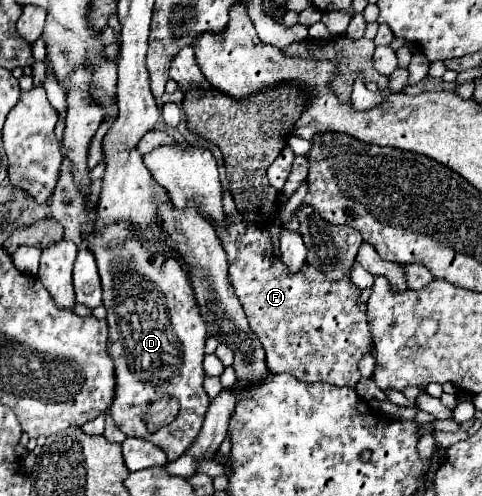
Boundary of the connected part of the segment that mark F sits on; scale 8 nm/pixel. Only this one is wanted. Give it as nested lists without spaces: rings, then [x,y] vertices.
[[[222,189],[222,205],[226,215],[224,223],[228,225],[216,227],[216,233],[228,255],[230,281],[252,331],[266,351],[270,373],[288,373],[304,383],[322,381],[336,387],[356,387],[360,381],[358,359],[372,347],[366,303],[358,303],[360,291],[350,281],[326,281],[310,265],[302,273],[290,273],[282,261],[272,257],[268,231],[250,225],[236,211],[228,189]]]

